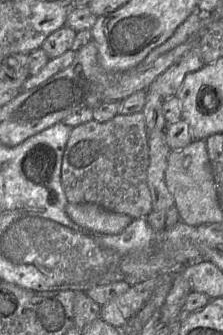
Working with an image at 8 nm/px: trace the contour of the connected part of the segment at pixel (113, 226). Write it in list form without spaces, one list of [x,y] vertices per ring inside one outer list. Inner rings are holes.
[[[67,203],[66,213],[77,225],[99,234],[121,233],[133,220],[132,217],[108,211],[96,204]]]

